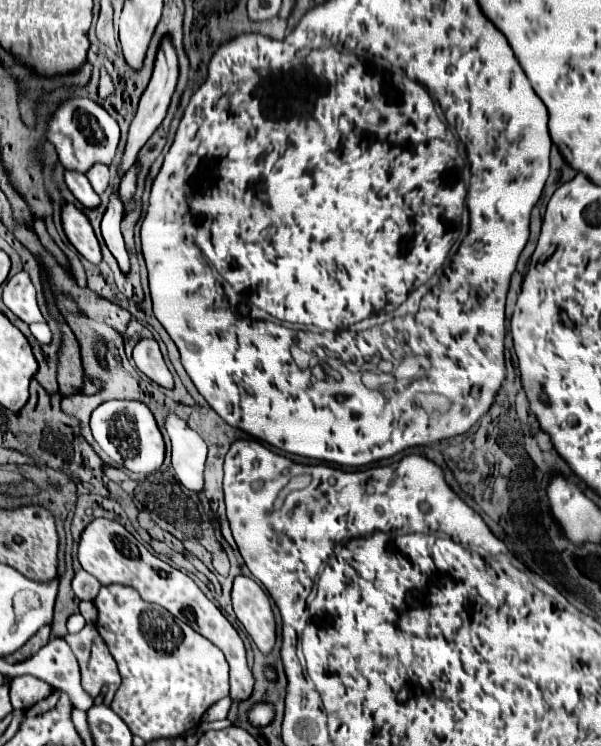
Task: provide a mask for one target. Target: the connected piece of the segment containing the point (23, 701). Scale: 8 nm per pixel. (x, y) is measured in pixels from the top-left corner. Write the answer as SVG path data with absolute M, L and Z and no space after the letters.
M32 675L14 677L10 683L10 699L14 709L30 709L50 693L54 693L54 687Z

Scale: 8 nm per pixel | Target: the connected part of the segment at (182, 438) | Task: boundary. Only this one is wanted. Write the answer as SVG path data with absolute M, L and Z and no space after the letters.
M178 415L166 417L166 431L172 441L172 465L176 471L176 479L186 489L200 493L204 489L206 443Z

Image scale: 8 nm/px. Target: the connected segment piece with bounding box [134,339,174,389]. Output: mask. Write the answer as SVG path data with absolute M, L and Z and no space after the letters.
M140 339L138 345L134 347L134 361L136 361L136 367L160 387L166 387L166 389L174 387L172 373L164 363L164 357L160 353L156 339Z

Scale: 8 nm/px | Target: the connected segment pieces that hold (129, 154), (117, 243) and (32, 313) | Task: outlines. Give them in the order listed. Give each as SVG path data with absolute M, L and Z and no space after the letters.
M164 35L162 41L160 41L160 47L158 47L158 53L156 53L154 73L150 77L150 83L148 83L146 91L142 93L142 99L140 99L140 105L138 105L138 113L136 113L132 125L130 125L124 157L122 157L122 163L120 163L120 177L122 177L122 173L126 173L126 169L130 169L130 165L138 157L138 151L144 147L144 143L150 139L150 135L160 127L160 123L162 123L162 119L164 119L164 115L168 111L168 105L170 105L172 93L176 89L176 83L178 83L178 55L176 55L176 49L172 45L172 37Z
M114 193L110 197L110 205L106 209L106 215L102 219L102 237L108 245L108 249L112 251L112 255L116 257L120 269L124 275L130 273L130 255L126 251L122 233L120 233L120 221L122 221L122 203L118 199L118 193Z
M20 271L8 279L2 297L4 297L4 305L24 323L30 325L34 321L44 321L36 303L36 289L26 271Z

